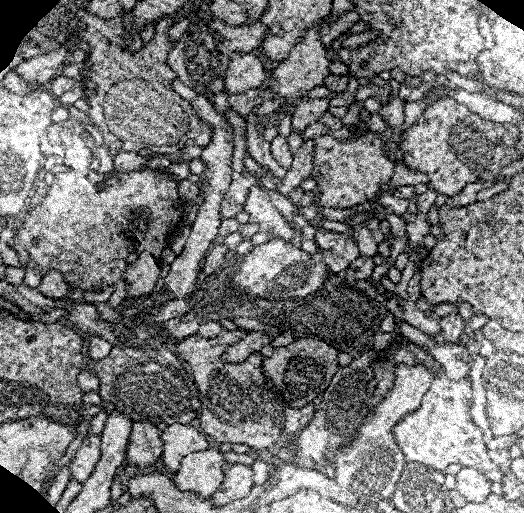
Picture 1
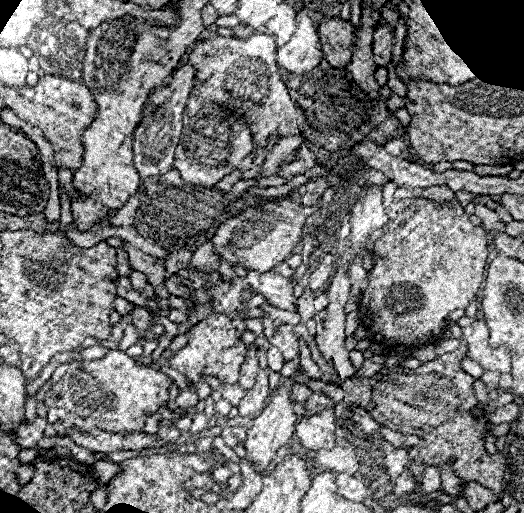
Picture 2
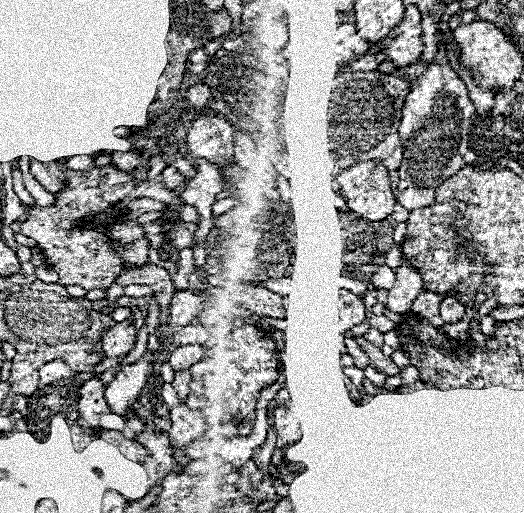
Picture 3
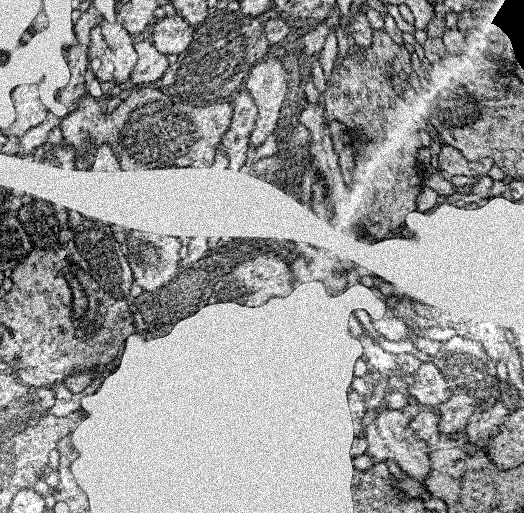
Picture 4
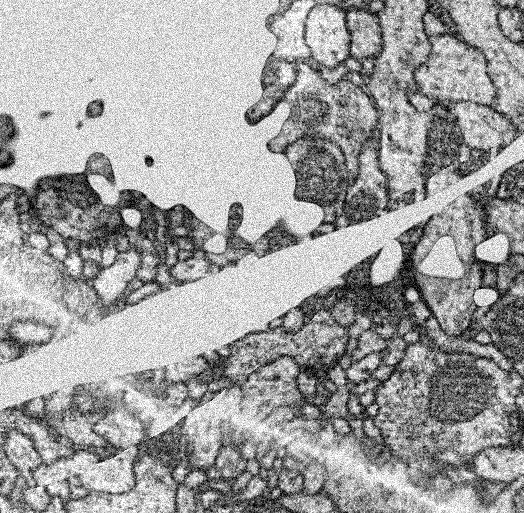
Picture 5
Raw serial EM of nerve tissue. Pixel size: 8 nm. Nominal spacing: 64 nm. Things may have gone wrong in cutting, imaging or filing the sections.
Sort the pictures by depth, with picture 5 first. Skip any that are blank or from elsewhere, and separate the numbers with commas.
5, 2, 1, 4, 3

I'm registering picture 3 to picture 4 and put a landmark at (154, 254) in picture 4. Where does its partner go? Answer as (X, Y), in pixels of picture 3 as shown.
(362, 185)

